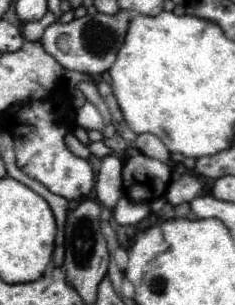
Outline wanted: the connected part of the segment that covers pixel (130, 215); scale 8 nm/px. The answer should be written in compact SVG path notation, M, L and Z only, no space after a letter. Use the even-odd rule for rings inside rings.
M121 197L113 209L113 217L119 225L137 225L151 213L147 203L133 203L127 197Z

